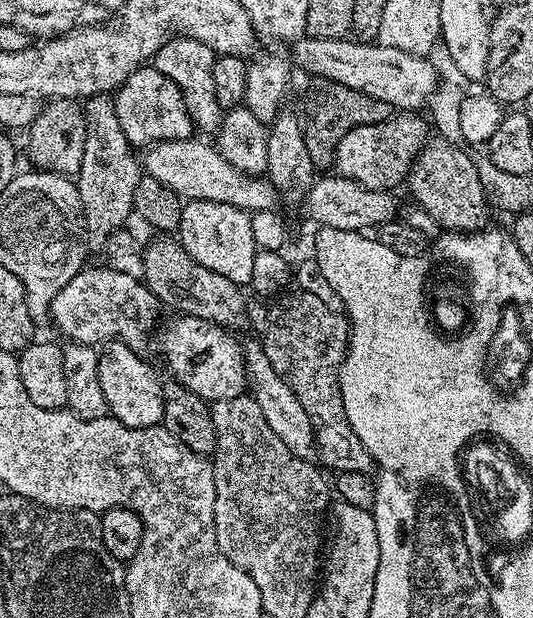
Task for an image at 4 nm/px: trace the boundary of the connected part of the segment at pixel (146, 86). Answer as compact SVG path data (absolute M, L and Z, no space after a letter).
M152 64L140 66L131 72L131 76L127 76L123 85L117 87L113 107L115 116L119 118L119 128L123 128L123 136L127 136L129 143L137 148L159 142L186 140L192 135L189 133L194 133L195 130L181 89Z

